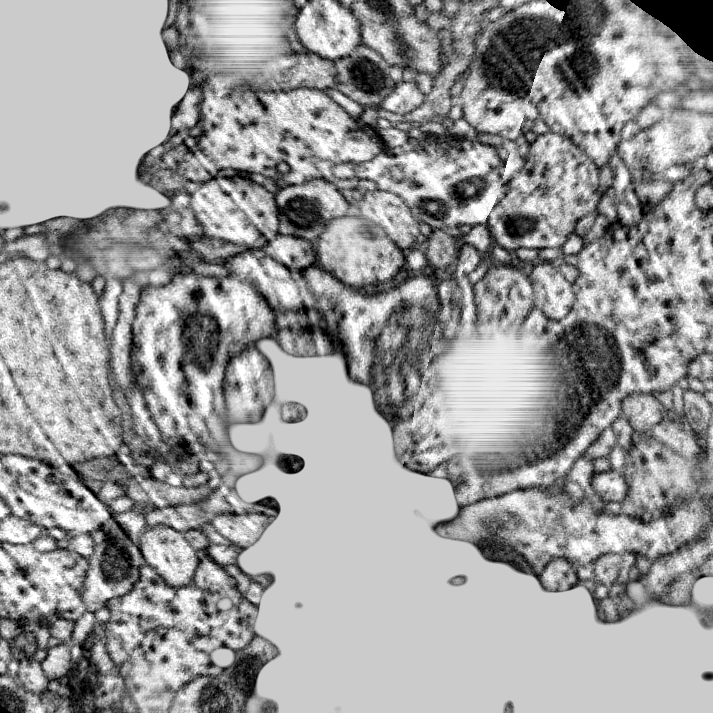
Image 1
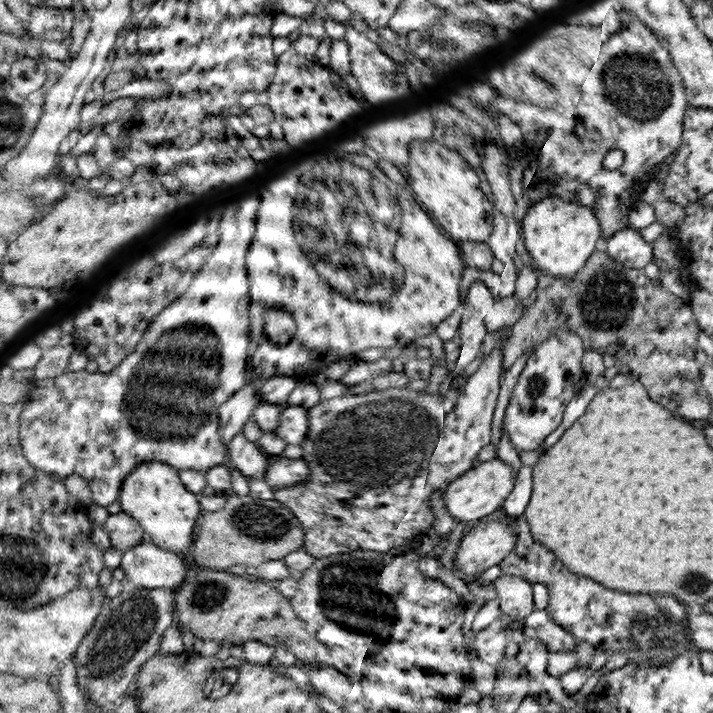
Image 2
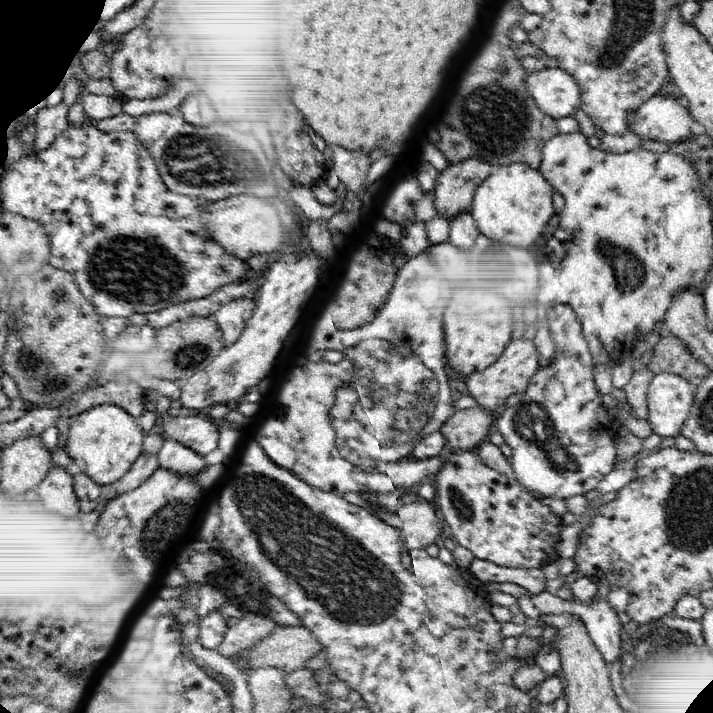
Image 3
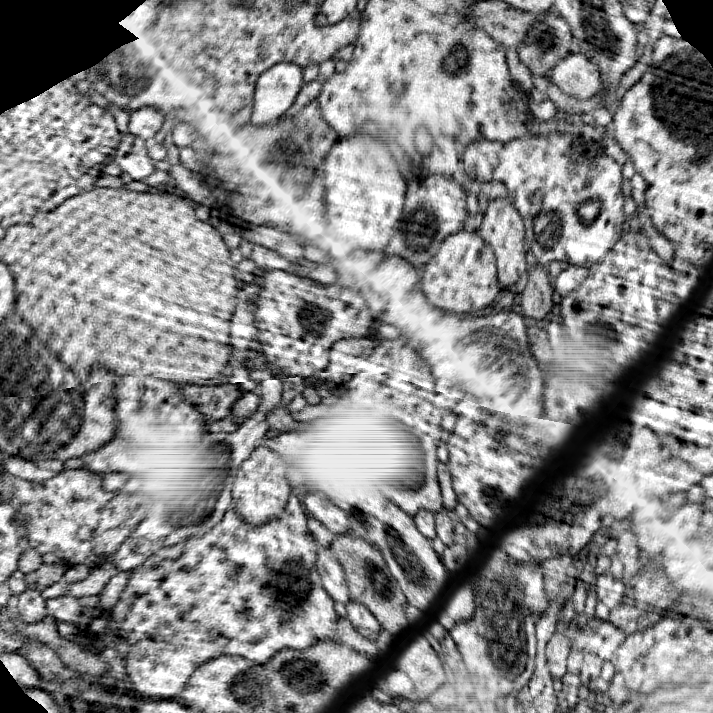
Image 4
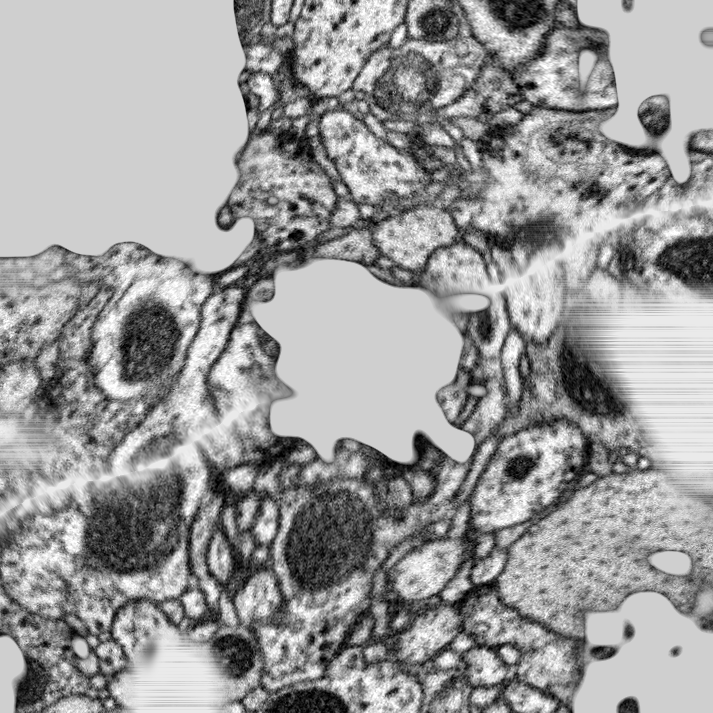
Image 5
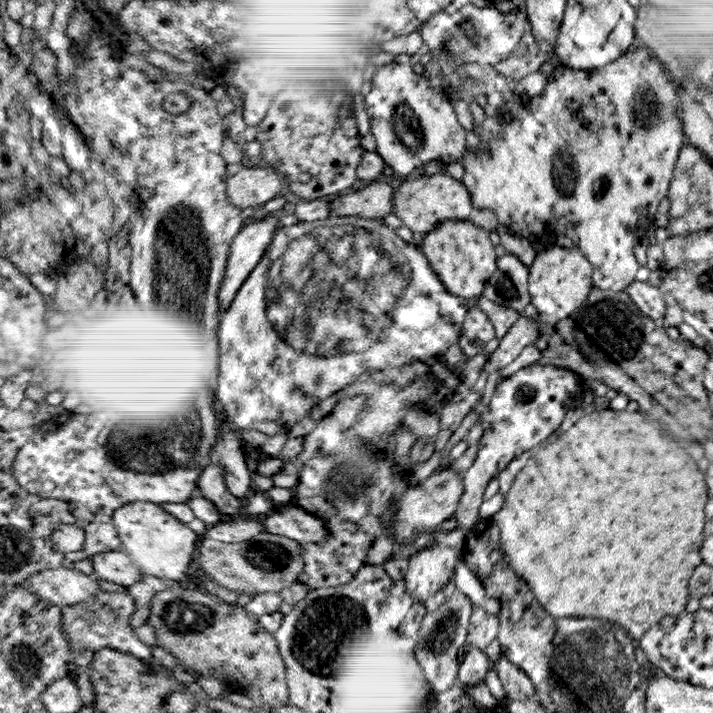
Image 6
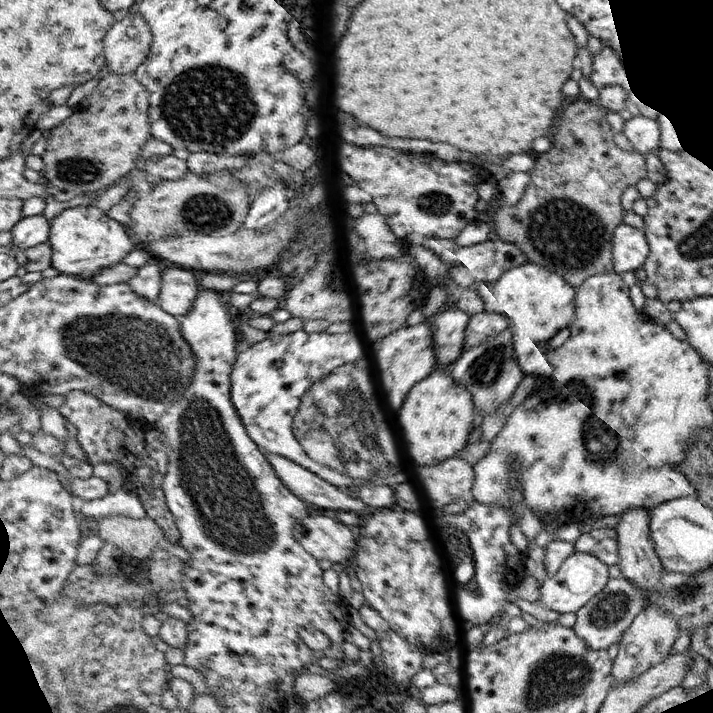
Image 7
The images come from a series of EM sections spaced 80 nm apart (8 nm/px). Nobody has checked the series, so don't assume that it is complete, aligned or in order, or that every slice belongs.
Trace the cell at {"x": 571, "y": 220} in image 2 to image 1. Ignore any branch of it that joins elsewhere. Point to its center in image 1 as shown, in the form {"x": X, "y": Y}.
{"x": 235, "y": 206}

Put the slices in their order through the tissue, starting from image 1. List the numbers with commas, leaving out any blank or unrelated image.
1, 4, 3, 7, 6, 5, 2

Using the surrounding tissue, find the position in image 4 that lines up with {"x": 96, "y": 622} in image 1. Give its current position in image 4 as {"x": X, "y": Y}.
{"x": 127, "y": 573}

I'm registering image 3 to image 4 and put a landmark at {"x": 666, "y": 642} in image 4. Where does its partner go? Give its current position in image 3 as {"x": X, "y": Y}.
{"x": 195, "y": 696}

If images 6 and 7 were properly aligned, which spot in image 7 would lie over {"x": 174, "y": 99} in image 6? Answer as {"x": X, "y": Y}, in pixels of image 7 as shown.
{"x": 310, "y": 640}

